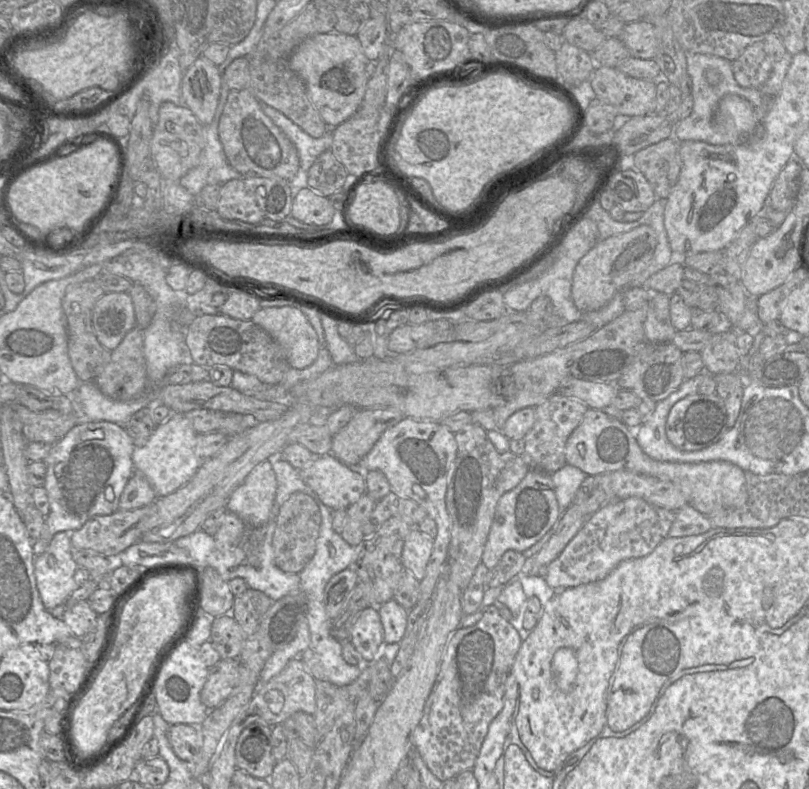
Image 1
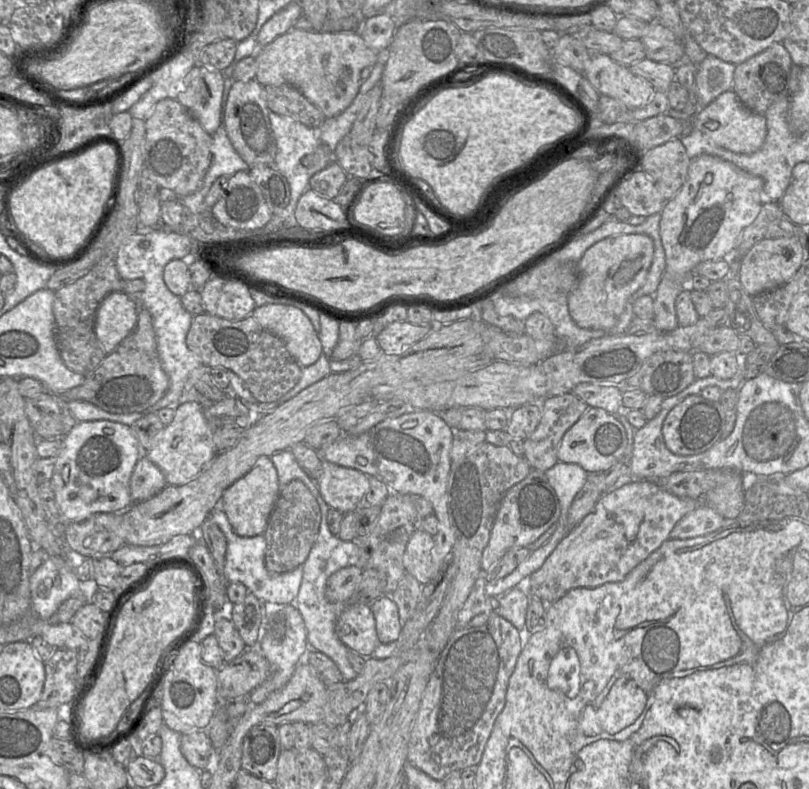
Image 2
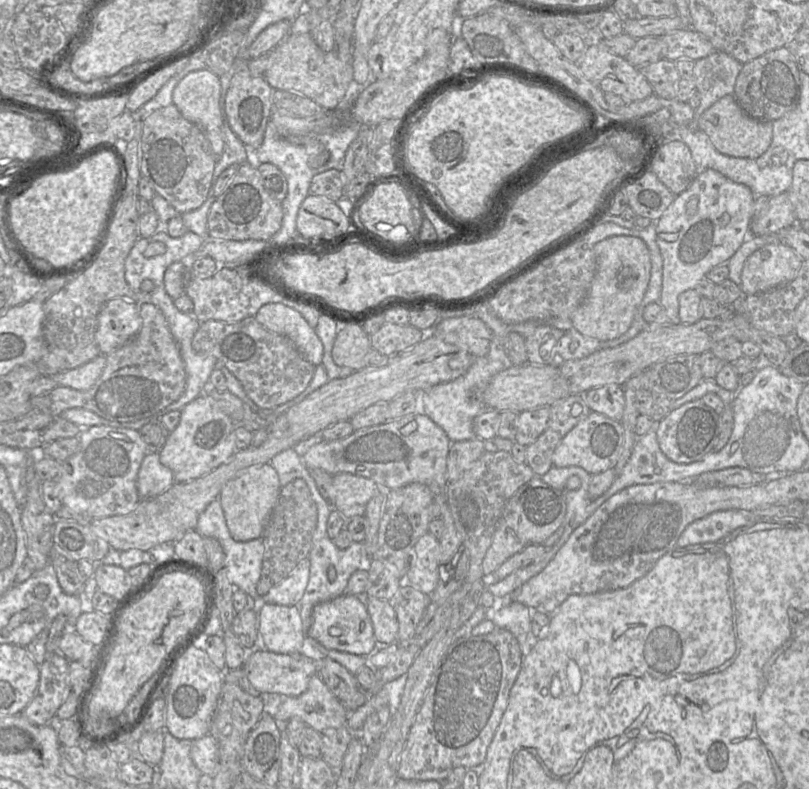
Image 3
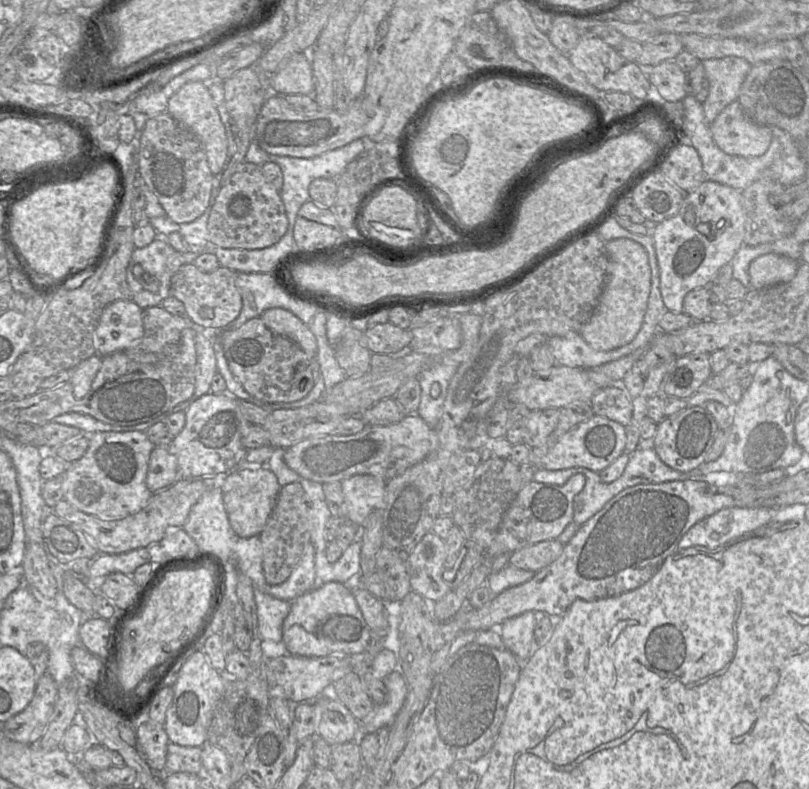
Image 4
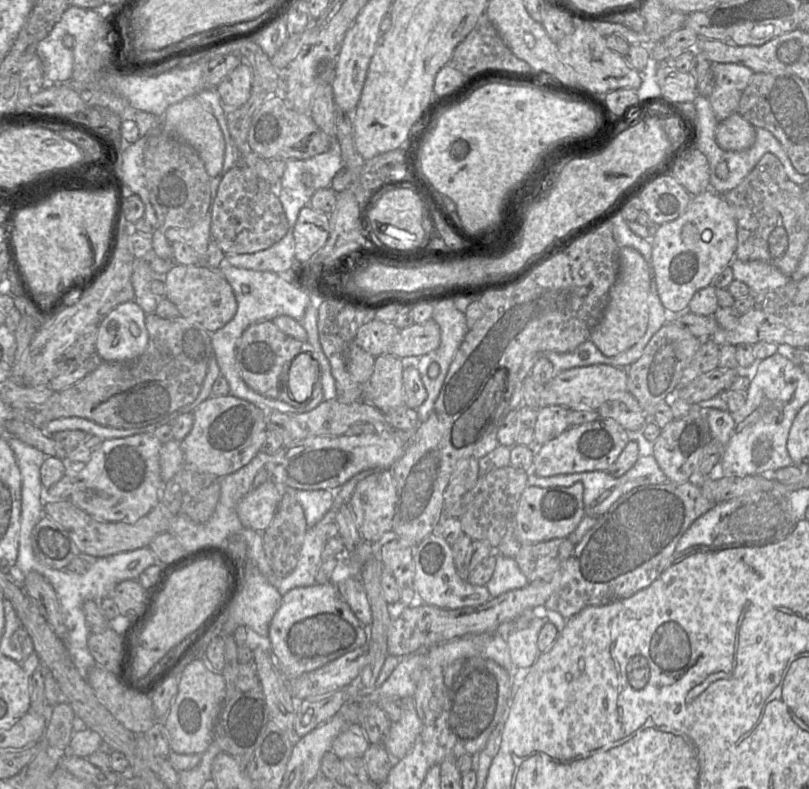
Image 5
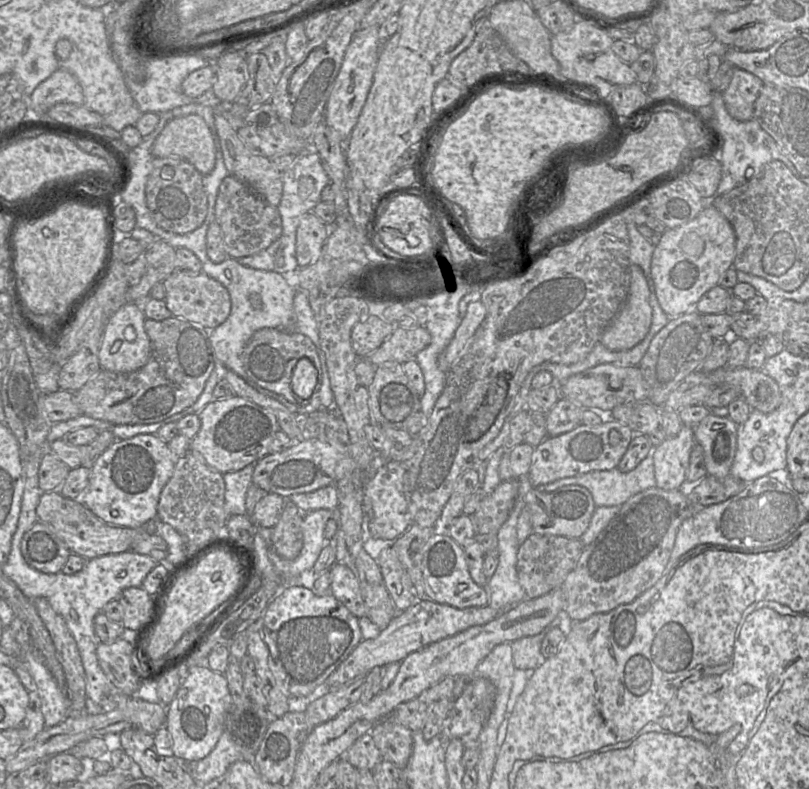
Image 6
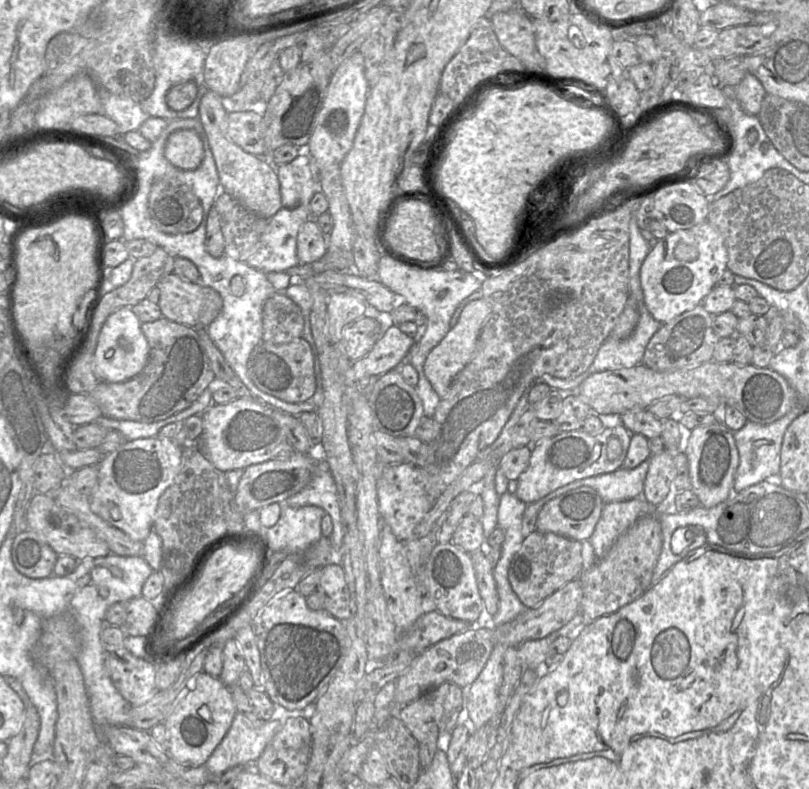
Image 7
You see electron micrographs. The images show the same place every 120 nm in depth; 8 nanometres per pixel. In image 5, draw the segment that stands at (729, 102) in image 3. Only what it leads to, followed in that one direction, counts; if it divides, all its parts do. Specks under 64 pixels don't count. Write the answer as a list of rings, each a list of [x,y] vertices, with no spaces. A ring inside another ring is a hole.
[[[735,112],[720,122],[716,129],[716,142],[725,151],[742,151],[753,146],[756,128]]]

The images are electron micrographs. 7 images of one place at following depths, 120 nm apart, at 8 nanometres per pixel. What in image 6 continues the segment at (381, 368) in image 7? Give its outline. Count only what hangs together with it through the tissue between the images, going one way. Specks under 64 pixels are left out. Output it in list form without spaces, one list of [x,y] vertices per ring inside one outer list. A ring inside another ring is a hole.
[[[395,326],[391,336],[372,354],[365,357],[374,366],[385,362],[398,362],[401,364],[415,359],[416,355],[431,342],[431,335],[424,326],[414,329],[405,329]]]

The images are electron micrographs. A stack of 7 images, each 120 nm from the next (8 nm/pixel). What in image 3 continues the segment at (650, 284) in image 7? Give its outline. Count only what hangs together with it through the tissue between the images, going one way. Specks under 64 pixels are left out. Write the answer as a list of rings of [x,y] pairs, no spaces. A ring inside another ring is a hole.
[[[706,169],[698,173],[690,186],[677,195],[672,204],[657,220],[656,242],[663,258],[662,292],[660,305],[665,309],[670,323],[678,323],[681,293],[695,286],[713,268],[727,263],[750,234],[749,226],[754,216],[756,195],[745,185],[735,183],[721,173]]]

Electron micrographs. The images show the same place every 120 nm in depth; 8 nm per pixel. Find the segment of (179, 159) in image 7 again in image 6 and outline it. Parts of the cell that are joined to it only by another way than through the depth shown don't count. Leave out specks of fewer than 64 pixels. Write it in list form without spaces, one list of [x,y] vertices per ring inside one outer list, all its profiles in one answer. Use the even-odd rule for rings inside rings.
[[[196,114],[174,118],[163,128],[152,146],[153,158],[180,158],[192,164],[203,176],[211,173],[216,163],[212,133],[204,119]]]

